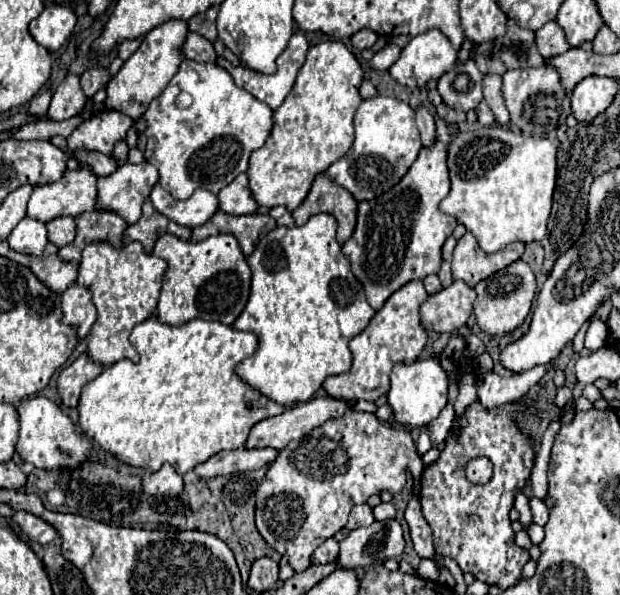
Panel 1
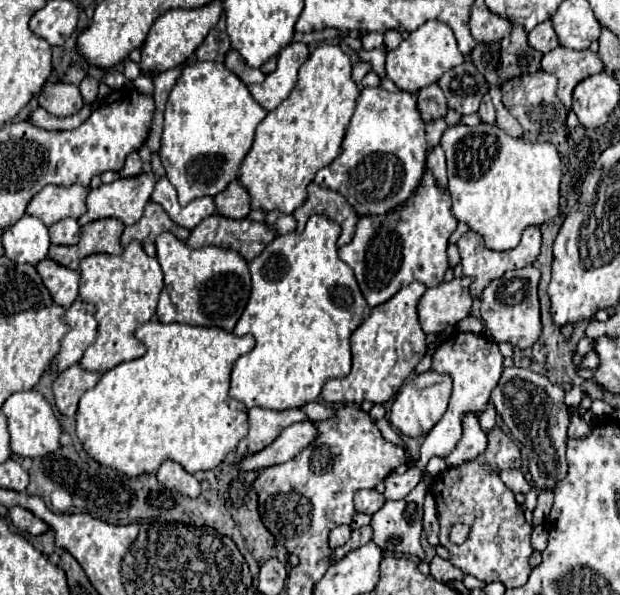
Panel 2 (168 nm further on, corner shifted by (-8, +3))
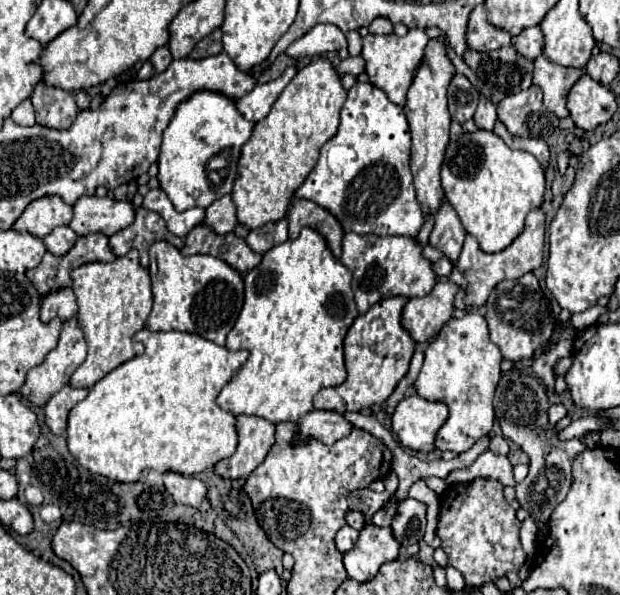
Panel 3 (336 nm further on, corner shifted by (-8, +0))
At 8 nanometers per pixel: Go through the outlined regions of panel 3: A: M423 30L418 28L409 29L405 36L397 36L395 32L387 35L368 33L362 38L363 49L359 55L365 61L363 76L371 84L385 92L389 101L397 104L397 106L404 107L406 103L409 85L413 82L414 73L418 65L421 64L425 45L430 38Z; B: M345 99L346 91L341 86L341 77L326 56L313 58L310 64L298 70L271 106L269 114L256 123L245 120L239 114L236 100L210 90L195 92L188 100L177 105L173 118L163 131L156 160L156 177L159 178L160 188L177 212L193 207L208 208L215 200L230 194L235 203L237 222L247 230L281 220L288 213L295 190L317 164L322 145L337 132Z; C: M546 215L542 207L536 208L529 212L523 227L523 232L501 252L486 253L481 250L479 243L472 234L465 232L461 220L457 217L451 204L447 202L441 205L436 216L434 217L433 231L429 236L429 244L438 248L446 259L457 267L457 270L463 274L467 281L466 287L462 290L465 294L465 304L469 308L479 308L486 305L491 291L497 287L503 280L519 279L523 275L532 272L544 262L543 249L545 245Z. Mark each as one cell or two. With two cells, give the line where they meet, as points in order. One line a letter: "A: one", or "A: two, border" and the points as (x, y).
A: one
B: two, border (255, 123), (240, 148), (230, 193)
C: two, border (467, 233), (464, 236), (456, 266)

